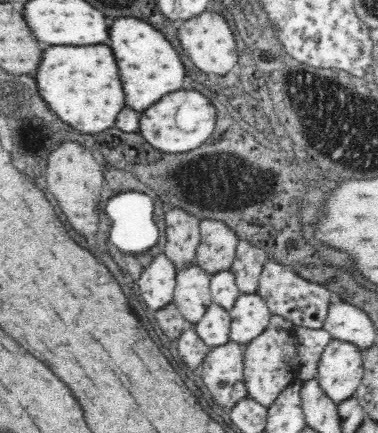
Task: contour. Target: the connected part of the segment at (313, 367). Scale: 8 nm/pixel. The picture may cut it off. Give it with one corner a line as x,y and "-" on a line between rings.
294,327
292,335
295,337
301,368
299,379
304,383
318,379
318,366
323,351
331,343
330,335
322,328
312,330
304,327

